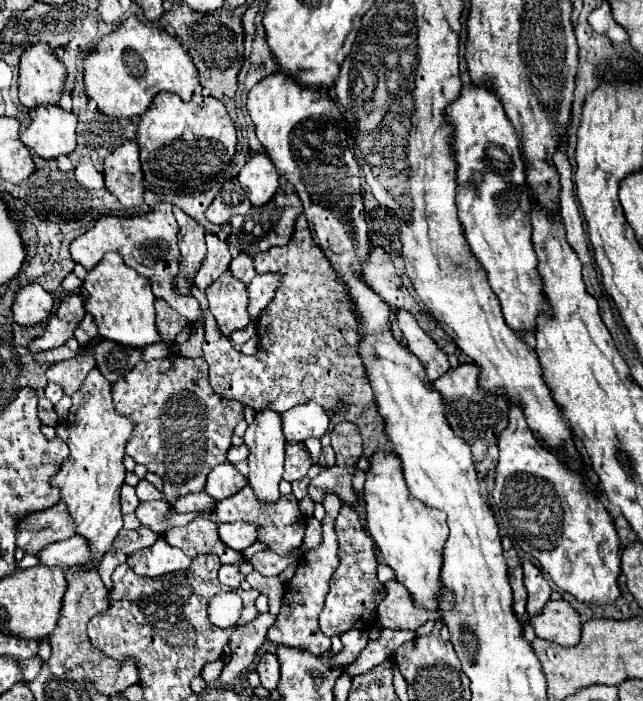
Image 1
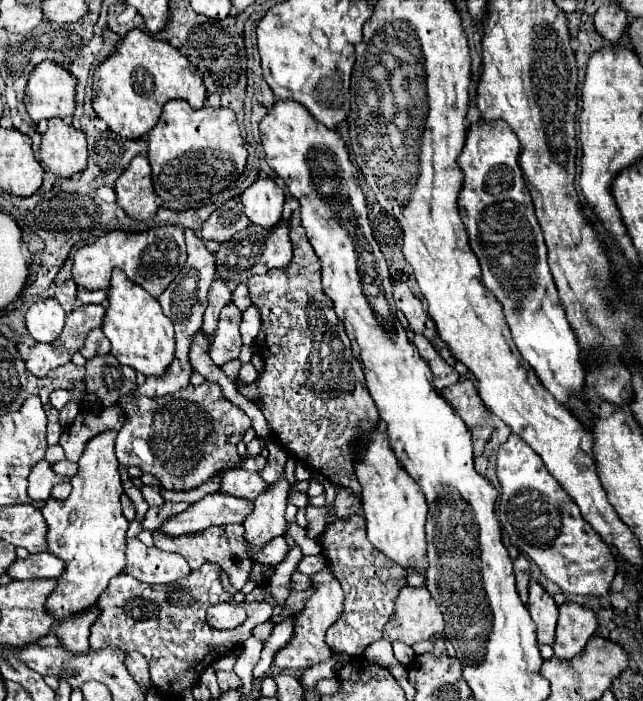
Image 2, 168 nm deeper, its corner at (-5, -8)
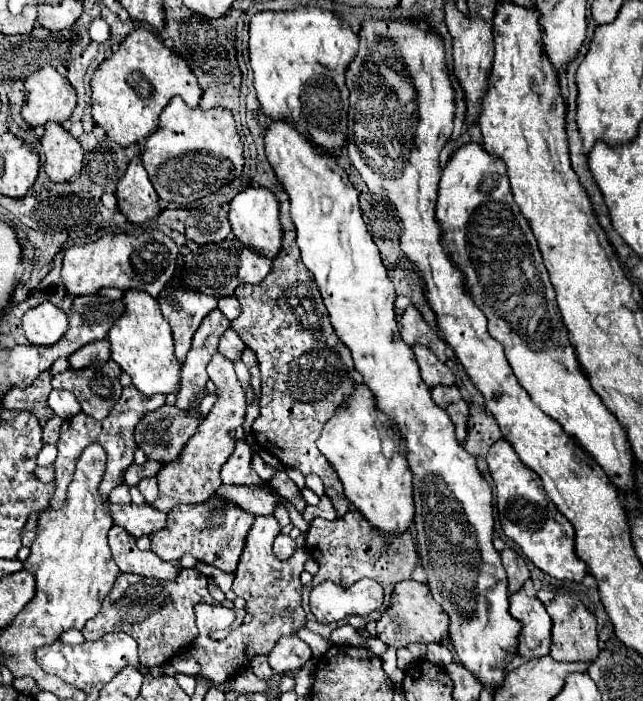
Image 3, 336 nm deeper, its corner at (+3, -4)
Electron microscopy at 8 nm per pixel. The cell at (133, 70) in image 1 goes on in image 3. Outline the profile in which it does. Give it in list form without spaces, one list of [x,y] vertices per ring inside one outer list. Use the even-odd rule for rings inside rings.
[[[138,27],[98,65],[92,77],[92,117],[114,143],[124,147],[142,143],[156,131],[158,115],[174,95],[180,95],[190,107],[196,107],[202,95],[196,75],[186,61],[170,51],[152,31]]]

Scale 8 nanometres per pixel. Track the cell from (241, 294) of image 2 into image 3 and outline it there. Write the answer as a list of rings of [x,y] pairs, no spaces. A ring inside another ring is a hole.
[[[230,295],[230,297],[220,297],[218,299],[218,309],[222,309],[222,313],[234,321],[238,315],[240,315],[240,303],[236,299],[236,295]]]

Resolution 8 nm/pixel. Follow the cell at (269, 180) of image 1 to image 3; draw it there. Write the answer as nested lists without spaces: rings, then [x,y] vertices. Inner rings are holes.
[[[246,187],[228,205],[228,219],[232,223],[234,235],[256,253],[274,259],[282,247],[282,227],[278,217],[278,199],[266,187]]]

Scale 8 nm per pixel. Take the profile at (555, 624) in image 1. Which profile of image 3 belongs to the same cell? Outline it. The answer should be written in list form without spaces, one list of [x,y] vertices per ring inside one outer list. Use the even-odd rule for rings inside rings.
[[[556,595],[546,605],[548,615],[552,617],[552,645],[550,657],[556,661],[594,661],[600,653],[598,649],[598,633],[596,633],[596,617],[588,611],[588,607],[570,595]]]

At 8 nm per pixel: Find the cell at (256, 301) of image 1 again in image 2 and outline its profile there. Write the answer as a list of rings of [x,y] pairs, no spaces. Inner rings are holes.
[[[248,307],[246,313],[242,313],[242,323],[240,323],[240,333],[242,333],[242,343],[244,345],[252,345],[258,331],[260,331],[260,325],[262,325],[262,319],[258,315],[258,309],[256,307]]]

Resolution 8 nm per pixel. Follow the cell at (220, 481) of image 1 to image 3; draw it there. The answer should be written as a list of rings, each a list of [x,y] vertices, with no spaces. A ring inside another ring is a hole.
[[[244,439],[236,441],[236,449],[230,455],[230,459],[222,465],[220,479],[222,483],[232,483],[232,485],[254,485],[254,487],[266,487],[266,481],[262,481],[254,469],[250,467],[252,451]]]

